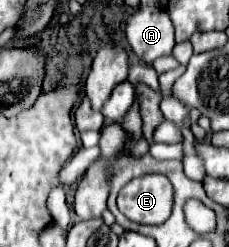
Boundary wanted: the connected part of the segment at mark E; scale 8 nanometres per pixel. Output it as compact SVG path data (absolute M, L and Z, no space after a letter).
M167 176L133 178L117 196L119 210L137 224L163 224L173 208L173 186Z

